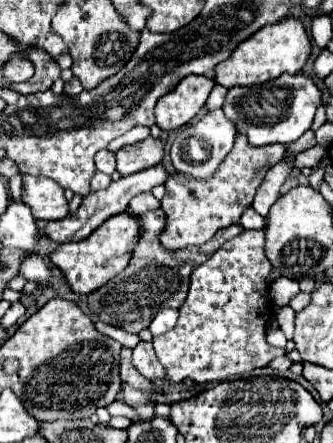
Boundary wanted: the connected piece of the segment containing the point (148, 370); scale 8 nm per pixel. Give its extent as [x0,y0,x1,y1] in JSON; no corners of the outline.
[132,341,166,381]

